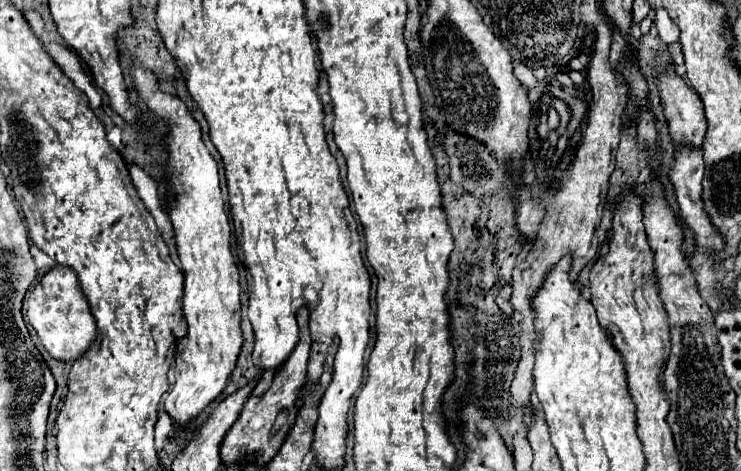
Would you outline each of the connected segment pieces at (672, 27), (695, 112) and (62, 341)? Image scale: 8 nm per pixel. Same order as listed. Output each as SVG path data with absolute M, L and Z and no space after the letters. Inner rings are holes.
M656 8L654 12L656 12L656 16L654 16L654 24L656 24L656 28L658 28L660 38L662 38L666 44L678 42L680 28L678 28L678 26L672 22L670 14L666 12L666 8Z
M666 70L664 74L660 74L658 88L674 144L688 142L688 146L702 148L702 140L706 134L702 100L674 70Z
M54 266L48 270L26 302L26 320L38 332L48 354L62 362L76 362L82 358L96 340L96 324L90 316L90 308L84 292L76 280L76 274L68 266Z

